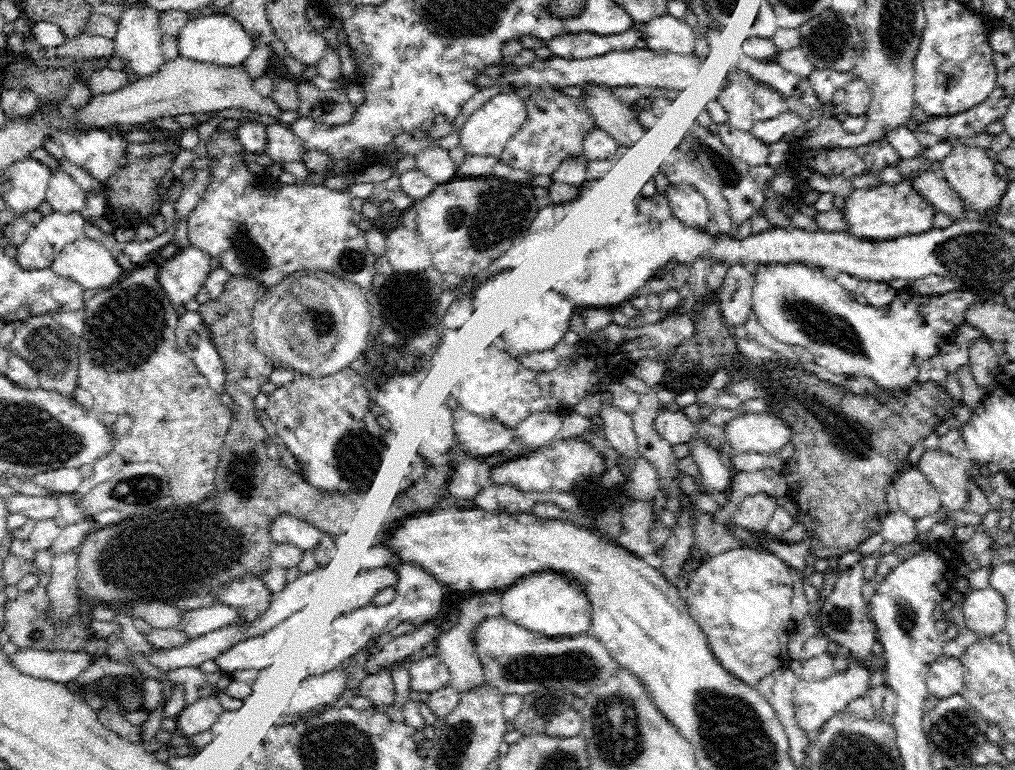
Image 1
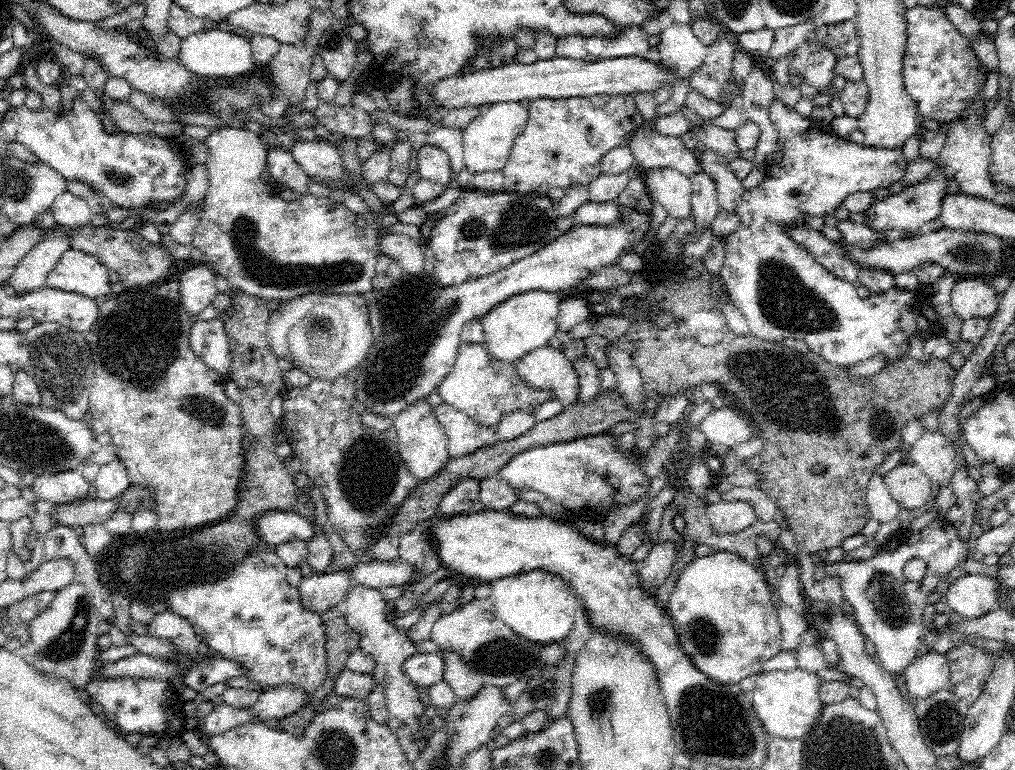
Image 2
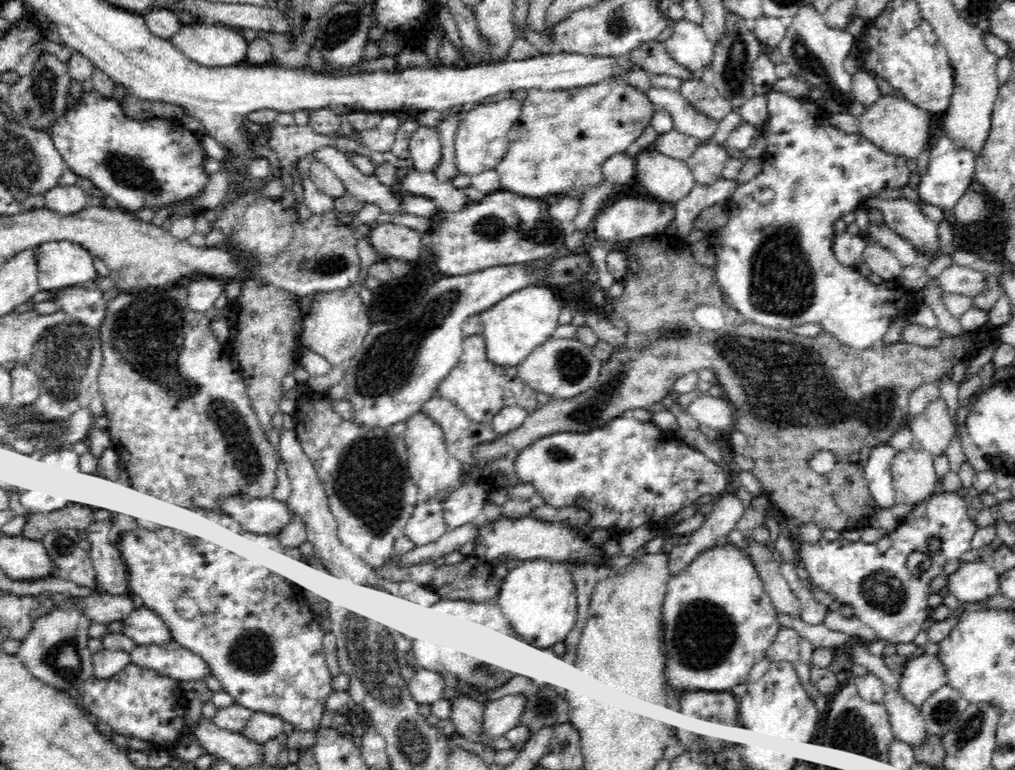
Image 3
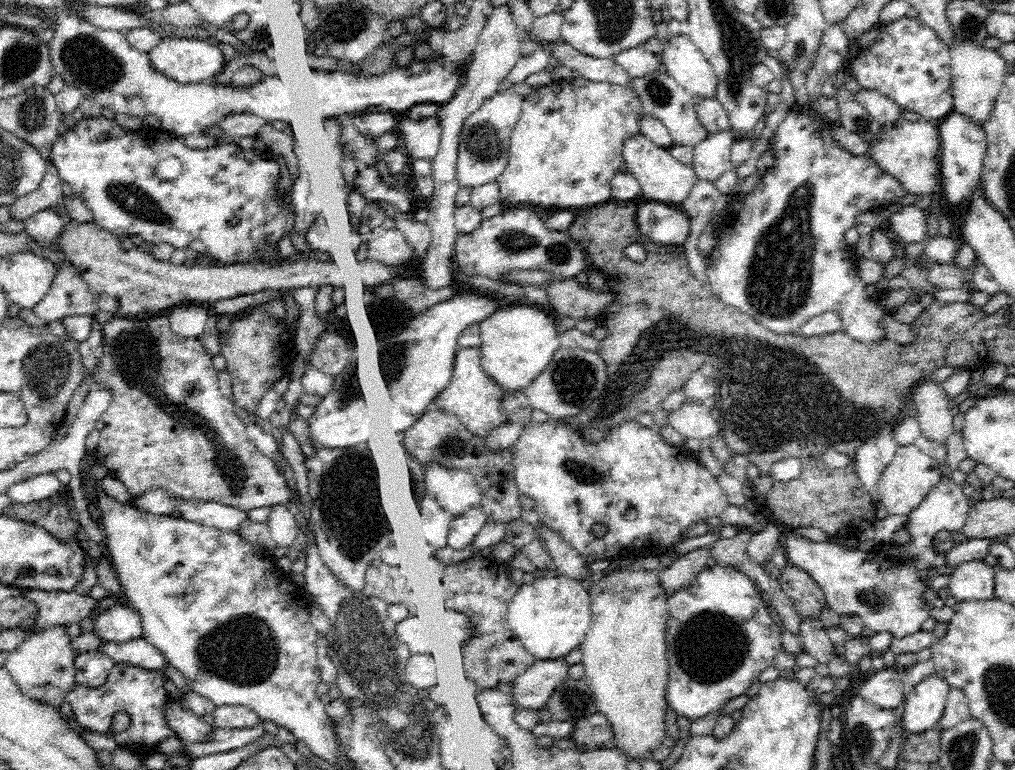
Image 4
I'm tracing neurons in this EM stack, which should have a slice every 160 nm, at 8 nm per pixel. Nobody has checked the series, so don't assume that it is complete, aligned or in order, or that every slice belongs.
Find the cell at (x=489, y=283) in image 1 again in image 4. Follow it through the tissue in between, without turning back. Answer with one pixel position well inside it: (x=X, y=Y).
(x=516, y=341)

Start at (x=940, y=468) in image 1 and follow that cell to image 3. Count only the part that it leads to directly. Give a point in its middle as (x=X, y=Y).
(x=934, y=432)

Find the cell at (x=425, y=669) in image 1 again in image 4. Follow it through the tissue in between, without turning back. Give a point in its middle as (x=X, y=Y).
(x=422, y=673)

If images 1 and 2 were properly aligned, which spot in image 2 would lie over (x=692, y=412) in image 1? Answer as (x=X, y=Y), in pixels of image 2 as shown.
(x=680, y=404)

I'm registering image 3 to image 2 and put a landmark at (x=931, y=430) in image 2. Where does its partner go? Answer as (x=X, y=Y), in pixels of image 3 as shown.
(x=934, y=421)

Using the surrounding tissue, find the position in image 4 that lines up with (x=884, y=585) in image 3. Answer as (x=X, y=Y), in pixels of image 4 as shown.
(x=888, y=591)

